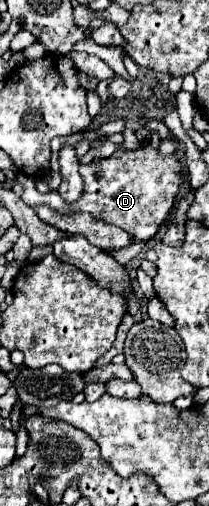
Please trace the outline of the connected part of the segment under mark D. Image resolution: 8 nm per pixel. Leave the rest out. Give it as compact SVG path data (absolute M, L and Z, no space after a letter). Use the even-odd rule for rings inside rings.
M142 142L136 150L120 148L110 158L94 160L86 166L80 166L80 174L84 178L84 192L80 196L80 206L76 202L64 202L60 198L58 190L52 190L41 194L34 188L32 178L22 178L22 172L18 174L18 182L24 184L24 196L22 200L28 206L40 206L44 202L46 206L52 206L54 210L60 210L62 214L78 214L86 212L94 218L100 218L102 222L108 222L110 226L120 226L122 230L128 230L132 234L132 244L146 244L164 224L166 216L170 214L176 194L180 190L180 184L184 182L184 168L176 154L162 156L158 148L150 146L150 142Z

